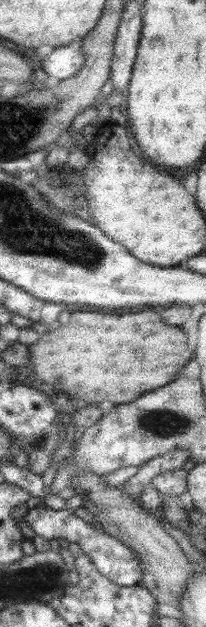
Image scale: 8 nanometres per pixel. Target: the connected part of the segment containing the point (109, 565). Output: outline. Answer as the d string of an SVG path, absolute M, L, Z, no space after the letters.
M39 506L31 510L29 509L23 522L29 523L27 527L32 527L35 535L44 537L50 542L59 541L65 546L77 544L99 573L103 574L111 582L115 582L115 584L121 587L139 585L142 577L142 568L134 551L125 546L123 542L117 540L117 538L107 535L102 529L93 527L73 512L73 510L67 507L62 510L54 510L45 506Z

